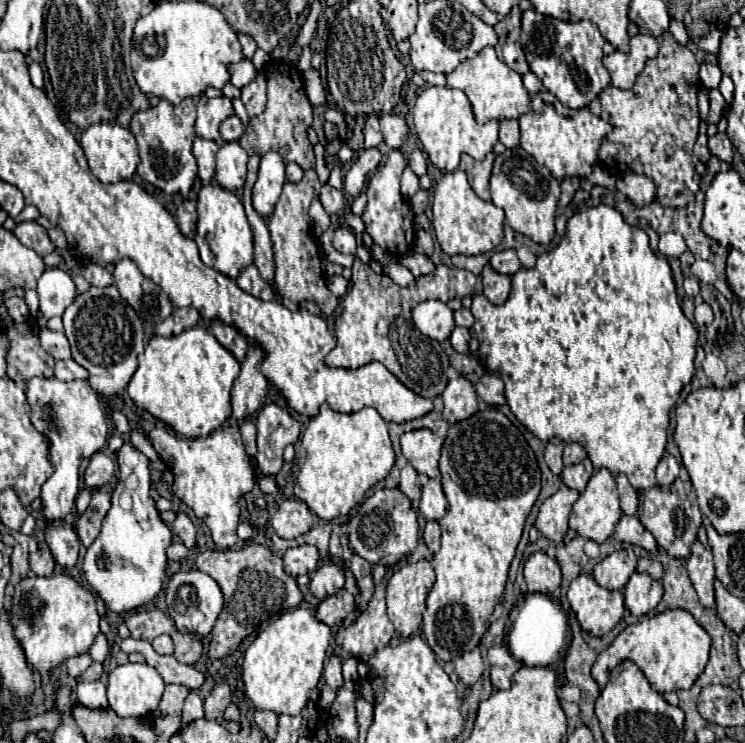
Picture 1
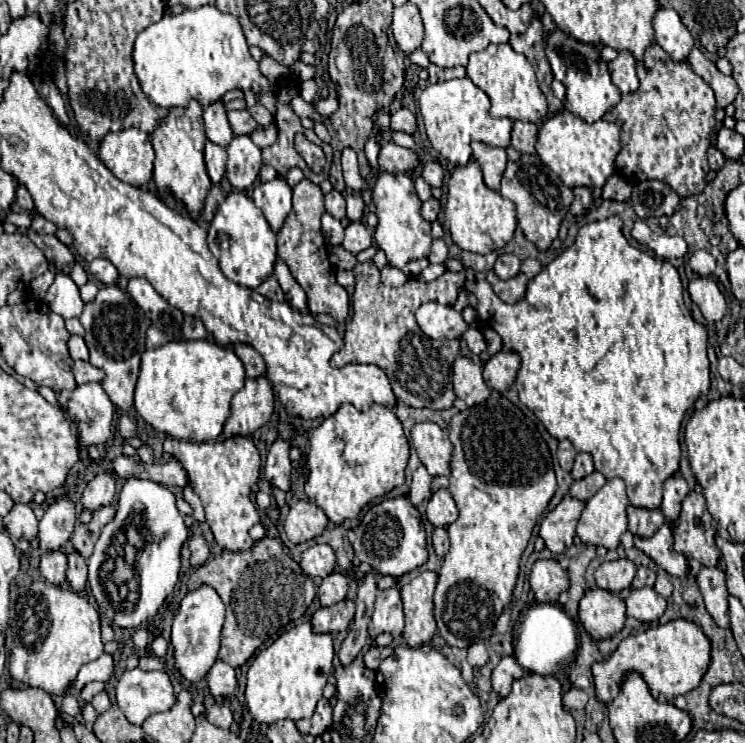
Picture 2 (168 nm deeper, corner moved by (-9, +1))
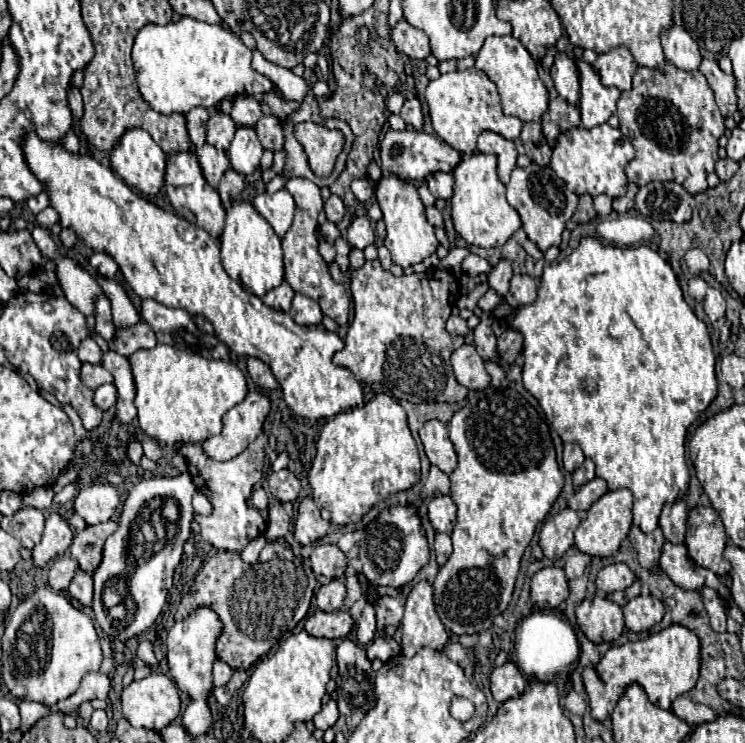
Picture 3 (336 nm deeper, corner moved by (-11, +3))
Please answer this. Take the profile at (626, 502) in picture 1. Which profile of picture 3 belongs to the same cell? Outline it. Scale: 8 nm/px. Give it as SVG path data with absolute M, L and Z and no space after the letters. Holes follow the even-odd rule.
M631 526L631 532L629 532L629 540L633 542L633 548L639 556L639 562L641 566L647 566L647 568L655 568L659 564L659 552L665 544L665 536L661 532L661 528L657 526L653 532L645 534L641 532L639 526Z

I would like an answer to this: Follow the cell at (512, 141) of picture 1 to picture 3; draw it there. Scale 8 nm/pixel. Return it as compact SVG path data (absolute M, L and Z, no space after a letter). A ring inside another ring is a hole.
M525 122L521 136L515 140L515 148L519 154L529 156L535 164L547 166L551 158L551 148L543 136L539 122Z

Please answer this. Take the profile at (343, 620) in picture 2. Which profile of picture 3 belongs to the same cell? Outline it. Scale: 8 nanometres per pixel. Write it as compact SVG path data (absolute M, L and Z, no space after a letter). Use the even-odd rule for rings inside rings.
M339 608L339 610L333 610L333 612L323 612L323 610L317 610L315 614L311 614L305 622L305 630L311 634L311 636L317 636L317 638L343 638L349 634L353 626L353 618L347 610Z

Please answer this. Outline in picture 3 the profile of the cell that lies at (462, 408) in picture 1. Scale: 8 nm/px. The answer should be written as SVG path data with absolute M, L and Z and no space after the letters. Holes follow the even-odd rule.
M463 344L451 354L451 366L455 372L455 378L461 386L469 390L483 390L491 386L491 378L485 370L483 358L477 354L475 346Z

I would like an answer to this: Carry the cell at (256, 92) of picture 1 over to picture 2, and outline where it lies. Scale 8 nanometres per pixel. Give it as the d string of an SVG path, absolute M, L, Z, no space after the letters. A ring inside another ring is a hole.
M255 104L255 106L247 108L247 110L249 110L249 112L251 112L251 116L255 118L257 128L267 128L267 126L271 126L271 124L273 124L273 116L271 116L271 112L269 112L265 106Z

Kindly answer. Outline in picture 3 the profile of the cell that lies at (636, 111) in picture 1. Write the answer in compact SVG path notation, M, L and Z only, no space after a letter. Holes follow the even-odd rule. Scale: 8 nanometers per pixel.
M671 62L665 64L665 70L657 68L637 68L633 76L633 88L623 92L617 102L617 116L619 116L619 130L631 140L635 148L635 158L625 166L625 174L629 182L637 186L645 186L647 182L659 180L675 180L679 182L689 194L697 194L707 190L707 174L713 172L717 162L717 148L719 136L725 132L723 116L715 104L711 88L699 70L685 72L673 66Z

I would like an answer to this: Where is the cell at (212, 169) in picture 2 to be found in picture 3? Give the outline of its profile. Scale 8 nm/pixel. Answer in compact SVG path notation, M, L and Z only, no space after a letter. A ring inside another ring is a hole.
M205 144L205 146L201 146L201 148L197 150L197 156L199 156L197 160L199 160L199 164L201 164L201 170L203 170L205 180L207 180L213 188L217 188L221 176L223 176L225 170L229 168L229 158L227 158L225 150L217 150L215 146Z

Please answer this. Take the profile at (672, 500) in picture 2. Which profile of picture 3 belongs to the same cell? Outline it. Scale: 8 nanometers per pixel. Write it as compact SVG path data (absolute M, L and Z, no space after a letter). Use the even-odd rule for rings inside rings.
M683 498L675 502L667 502L663 506L663 512L659 516L659 526L663 530L663 536L669 542L683 544L683 534L687 530L687 504Z

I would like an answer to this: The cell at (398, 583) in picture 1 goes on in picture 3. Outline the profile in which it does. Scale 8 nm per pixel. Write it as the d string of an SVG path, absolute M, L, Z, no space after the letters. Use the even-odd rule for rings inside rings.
M419 582L407 594L401 630L403 656L415 656L421 648L441 650L445 646L447 632L435 610L431 582Z

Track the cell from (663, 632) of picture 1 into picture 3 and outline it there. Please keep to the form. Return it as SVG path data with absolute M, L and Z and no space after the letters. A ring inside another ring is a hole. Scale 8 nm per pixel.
M671 624L669 628L647 636L645 640L627 642L623 646L609 648L607 654L597 664L597 674L605 684L605 690L599 698L591 700L591 714L595 720L603 722L615 708L619 696L631 682L639 682L649 700L659 708L671 708L671 702L689 692L699 680L701 668L701 644L695 632L681 624Z

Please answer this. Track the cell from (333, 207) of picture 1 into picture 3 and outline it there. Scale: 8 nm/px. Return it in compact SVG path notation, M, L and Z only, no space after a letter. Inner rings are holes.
M331 194L331 198L325 202L325 214L327 214L327 220L329 222L339 222L345 214L345 206L343 206L343 200L335 194Z

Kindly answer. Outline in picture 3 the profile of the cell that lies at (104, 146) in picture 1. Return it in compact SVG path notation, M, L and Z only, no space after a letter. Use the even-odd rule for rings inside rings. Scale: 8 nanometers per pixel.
M129 128L119 138L111 154L111 168L133 188L137 188L143 194L157 194L163 188L163 172L165 172L165 160L167 154L153 142L153 138L141 130L141 128Z

